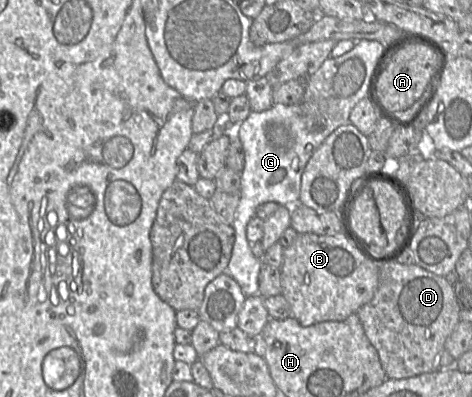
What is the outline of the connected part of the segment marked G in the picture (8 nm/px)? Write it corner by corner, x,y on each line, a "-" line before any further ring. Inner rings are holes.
356,41
355,46
349,52
336,58
329,56
322,63
320,68
311,75
303,99
298,104
273,104
265,111
251,111
249,116
234,128
233,133
240,139
244,148
245,162
241,171
240,201
232,225
235,231
235,242
231,259
224,273
227,273
239,284
246,297
258,294
258,276
262,267
261,260
252,253
250,242
246,237
248,222
255,216
257,207
263,203
275,202
287,208
293,208
300,204
301,178
307,162
314,151
335,129
345,124
351,124
349,115
354,106
365,98
371,72
382,49
383,45
378,41

